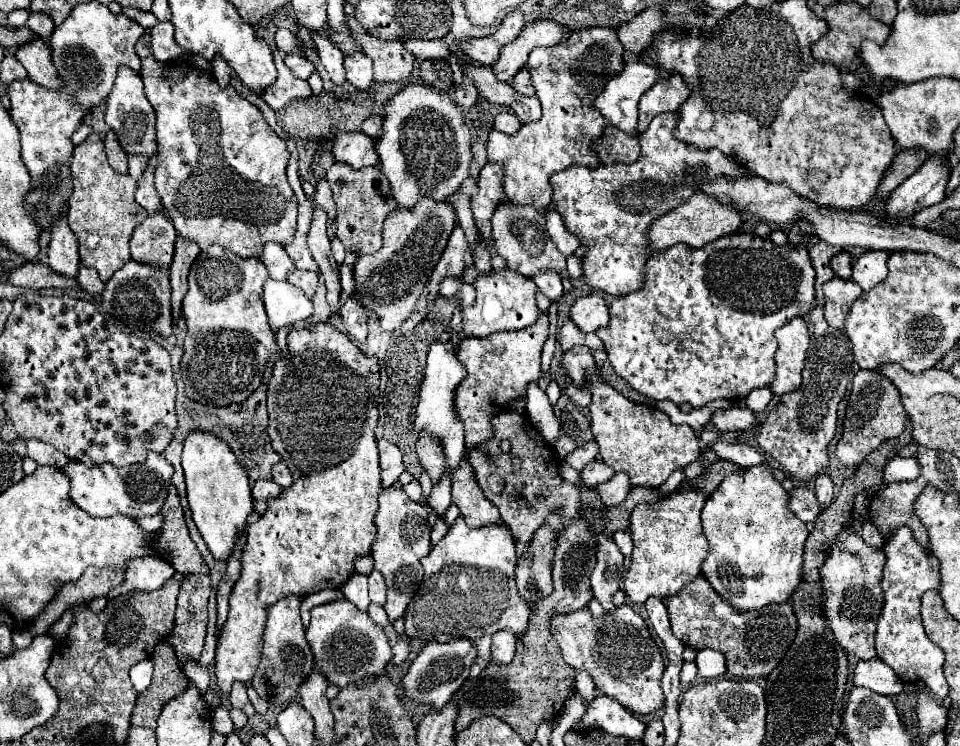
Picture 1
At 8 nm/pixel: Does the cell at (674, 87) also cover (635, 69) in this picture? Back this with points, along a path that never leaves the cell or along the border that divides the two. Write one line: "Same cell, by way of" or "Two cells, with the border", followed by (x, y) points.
Two cells, with the border (638, 133), (639, 113), (637, 113), (637, 107), (642, 94), (652, 88), (658, 80), (671, 78), (671, 73)

